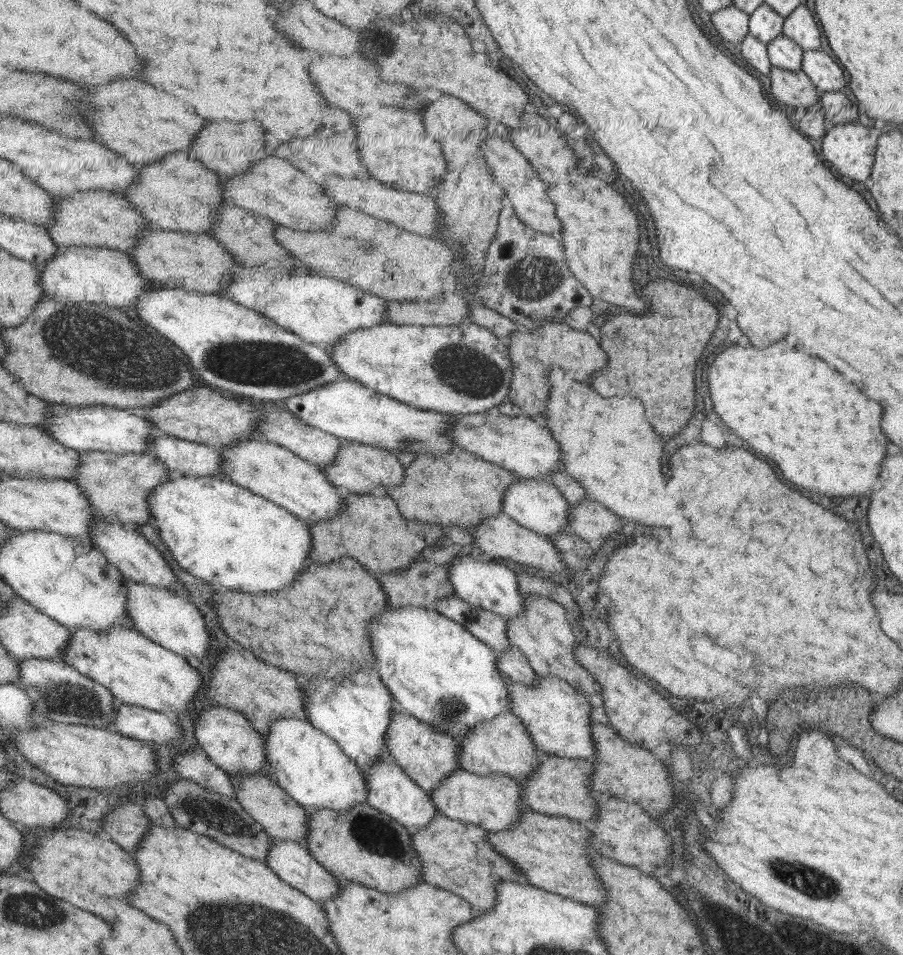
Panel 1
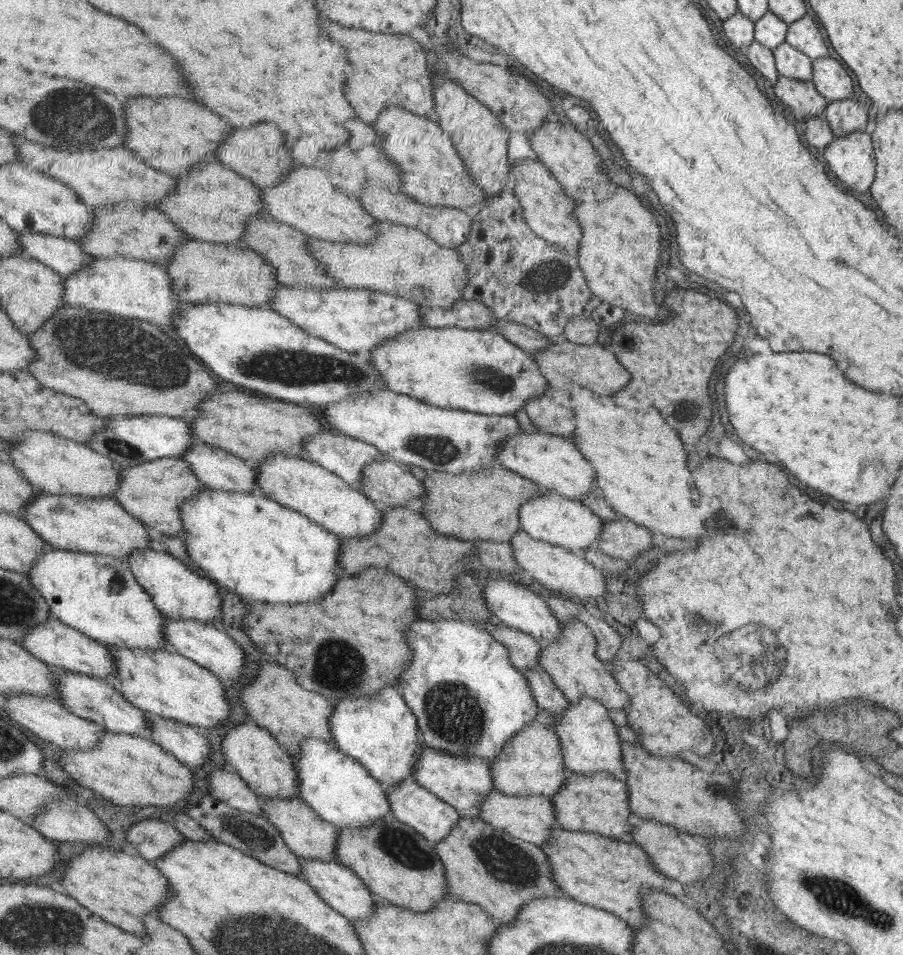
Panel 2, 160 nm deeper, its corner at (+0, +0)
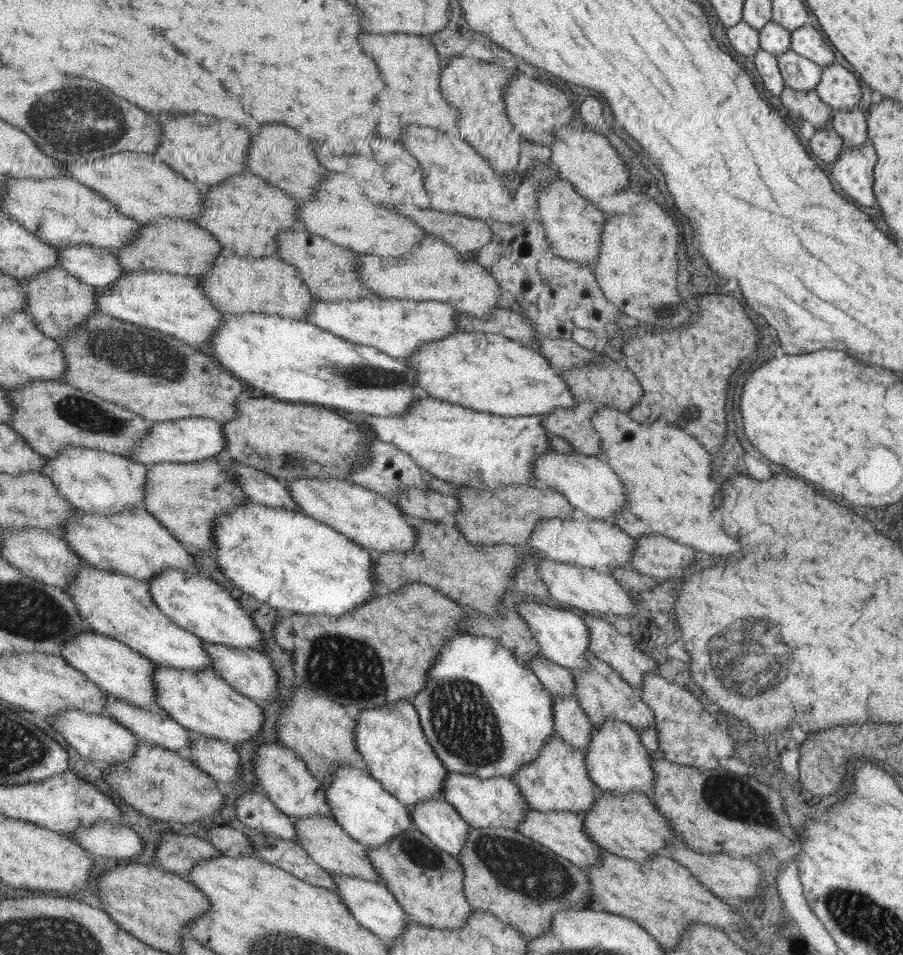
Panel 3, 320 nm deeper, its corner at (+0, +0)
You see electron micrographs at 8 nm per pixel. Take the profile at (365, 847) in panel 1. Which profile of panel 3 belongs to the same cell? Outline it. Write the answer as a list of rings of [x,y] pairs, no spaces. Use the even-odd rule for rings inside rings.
[[[410,827],[386,844],[367,847],[366,853],[381,883],[392,892],[412,922],[439,930],[466,924],[473,908],[464,894],[464,868],[456,857],[441,850],[417,829]]]

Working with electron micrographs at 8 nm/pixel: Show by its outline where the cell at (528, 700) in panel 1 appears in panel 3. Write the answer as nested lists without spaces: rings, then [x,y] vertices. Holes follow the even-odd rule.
[[[606,718],[602,724],[594,724],[592,740],[584,753],[589,778],[600,790],[613,794],[639,792],[651,796],[656,774],[650,767],[652,755],[644,750],[637,730],[615,718]]]

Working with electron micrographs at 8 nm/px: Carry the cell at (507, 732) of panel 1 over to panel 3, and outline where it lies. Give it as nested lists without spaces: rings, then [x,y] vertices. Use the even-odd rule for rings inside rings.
[[[555,734],[545,740],[545,747],[537,758],[518,768],[510,778],[530,808],[539,812],[564,810],[580,815],[581,812],[588,812],[596,802],[597,786],[586,771],[584,753],[569,746]]]

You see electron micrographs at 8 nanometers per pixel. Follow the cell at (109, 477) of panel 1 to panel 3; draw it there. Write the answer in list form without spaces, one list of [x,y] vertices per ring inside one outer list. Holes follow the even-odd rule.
[[[214,457],[189,463],[153,463],[147,468],[143,508],[179,542],[197,550],[213,548],[212,526],[222,512],[246,503],[249,500],[236,485],[234,476],[224,471]]]

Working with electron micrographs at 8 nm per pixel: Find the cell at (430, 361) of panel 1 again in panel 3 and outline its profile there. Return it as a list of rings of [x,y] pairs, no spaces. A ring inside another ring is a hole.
[[[462,329],[445,336],[442,340],[422,344],[412,356],[405,359],[405,362],[414,370],[416,388],[421,390],[421,394],[474,411],[506,417],[543,416],[556,408],[571,409],[575,405],[569,386],[540,352],[525,342],[512,340],[503,335]]]

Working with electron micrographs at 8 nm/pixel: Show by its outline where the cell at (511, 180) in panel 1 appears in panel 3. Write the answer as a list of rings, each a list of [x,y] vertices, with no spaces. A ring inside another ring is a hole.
[[[563,179],[552,180],[539,188],[539,191],[535,190],[535,198],[539,202],[536,210],[536,215],[540,218],[539,224],[557,252],[562,258],[591,266],[601,249],[602,228],[605,222],[603,212],[599,212],[589,199],[577,194],[571,184]]]

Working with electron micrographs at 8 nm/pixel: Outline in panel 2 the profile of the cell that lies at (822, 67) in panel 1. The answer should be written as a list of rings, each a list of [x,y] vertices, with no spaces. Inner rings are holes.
[[[827,56],[811,59],[811,70],[810,80],[814,84],[814,89],[828,102],[853,96],[851,76],[833,58]]]

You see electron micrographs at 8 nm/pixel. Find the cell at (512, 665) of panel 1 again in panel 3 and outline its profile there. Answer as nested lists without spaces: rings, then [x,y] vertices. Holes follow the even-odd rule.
[[[552,696],[554,712],[553,733],[569,746],[585,753],[592,740],[592,728],[588,715],[575,697]]]

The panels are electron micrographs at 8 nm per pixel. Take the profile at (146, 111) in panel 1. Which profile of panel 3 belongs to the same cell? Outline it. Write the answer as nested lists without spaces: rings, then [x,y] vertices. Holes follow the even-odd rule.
[[[201,114],[165,118],[161,126],[165,128],[159,128],[159,145],[155,149],[155,158],[196,186],[203,189],[215,187],[226,178],[245,172],[249,136],[243,128],[237,128],[227,120],[217,120]]]

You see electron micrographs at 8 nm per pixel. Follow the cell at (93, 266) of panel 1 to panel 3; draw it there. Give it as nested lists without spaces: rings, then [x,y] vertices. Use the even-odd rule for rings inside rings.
[[[121,272],[122,276],[108,288],[96,287],[97,310],[119,321],[151,328],[167,334],[194,348],[210,344],[212,332],[222,322],[221,310],[217,310],[207,295],[197,286],[197,278],[172,273]]]

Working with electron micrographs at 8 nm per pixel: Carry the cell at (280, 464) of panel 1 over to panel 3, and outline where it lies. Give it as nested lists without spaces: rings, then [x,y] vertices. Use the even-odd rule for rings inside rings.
[[[296,478],[286,482],[286,487],[288,494],[298,504],[300,512],[333,527],[333,530],[352,539],[354,543],[370,550],[371,553],[404,552],[414,548],[418,536],[412,521],[385,496],[347,480]]]

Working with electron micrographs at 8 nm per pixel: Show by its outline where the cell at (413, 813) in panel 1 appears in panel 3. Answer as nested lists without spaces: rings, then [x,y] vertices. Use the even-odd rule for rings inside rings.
[[[428,798],[408,807],[413,828],[447,854],[457,857],[466,844],[470,830],[460,813],[439,798]]]

